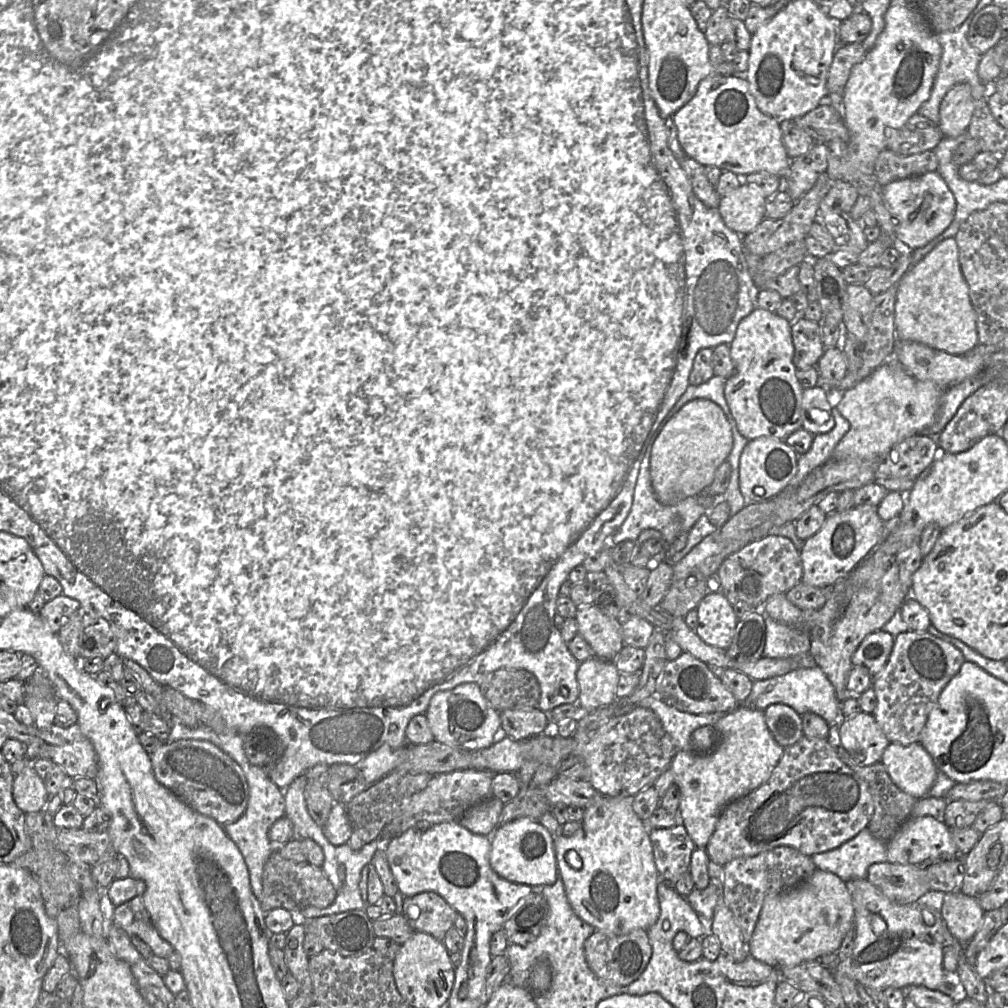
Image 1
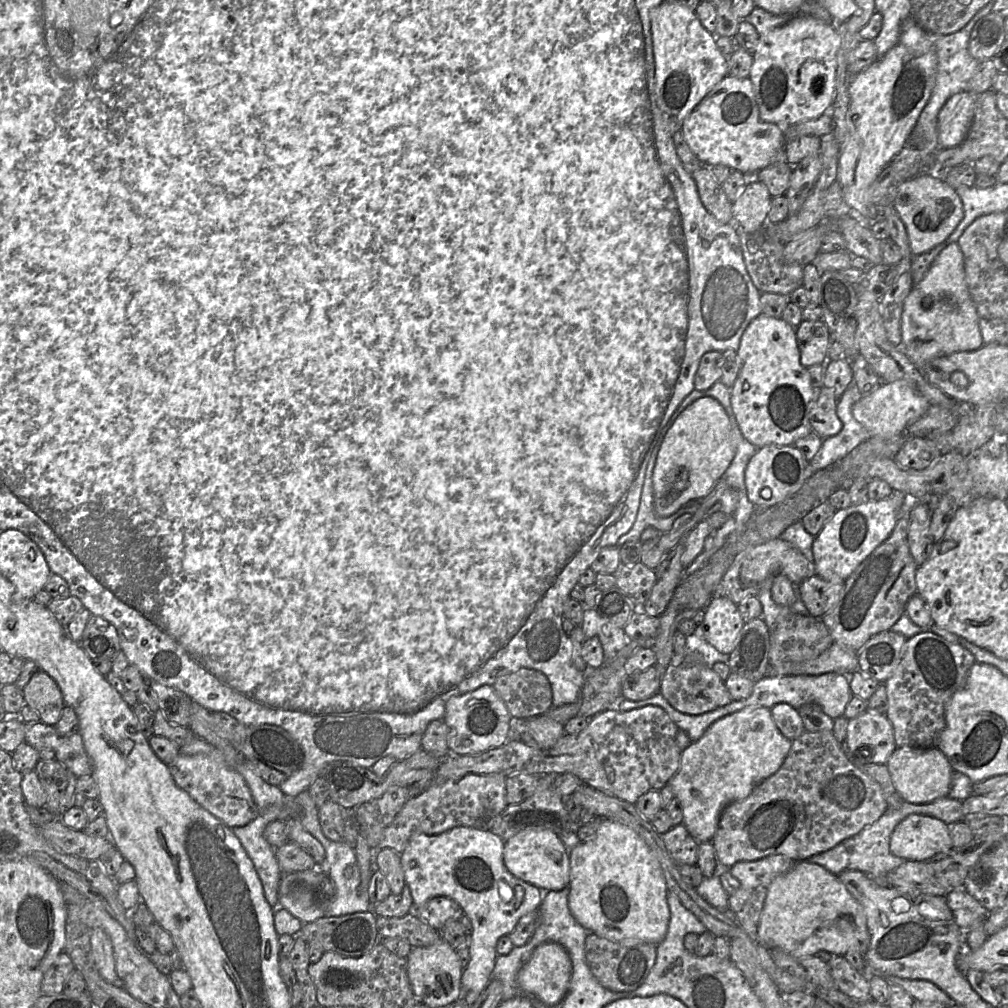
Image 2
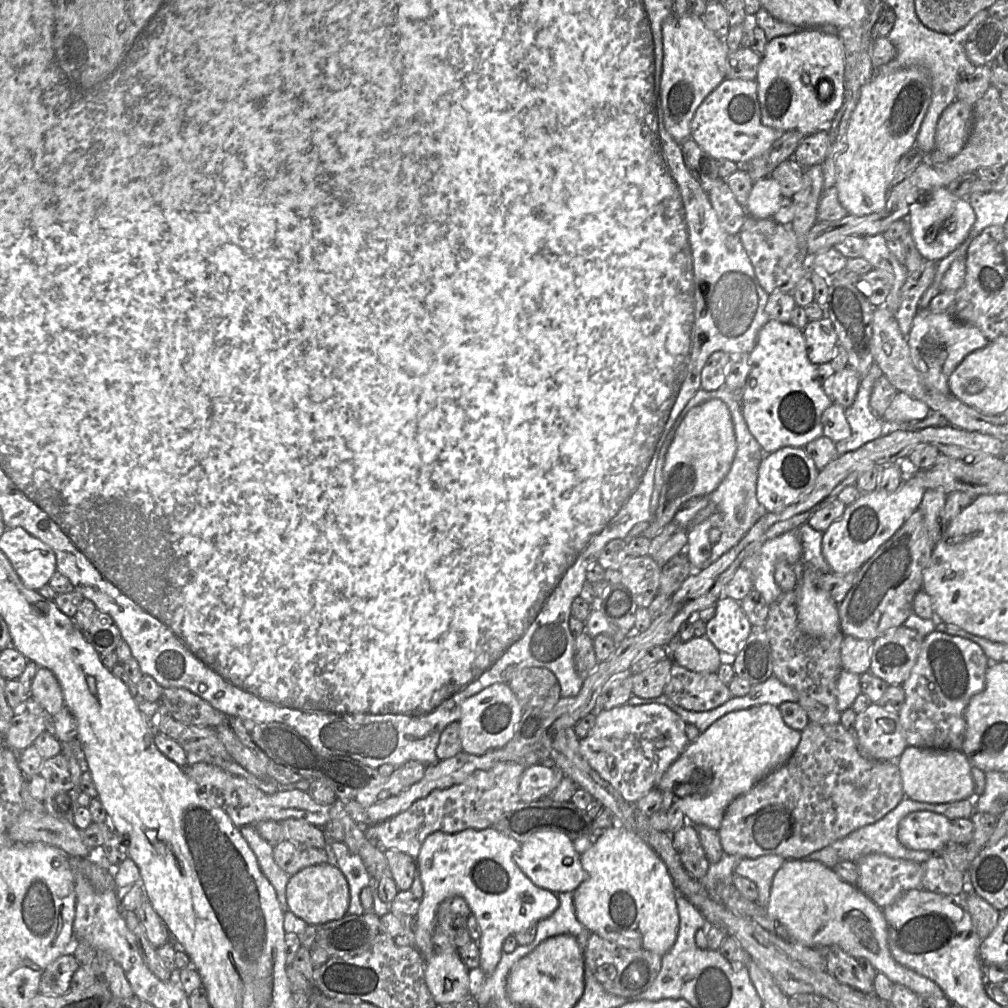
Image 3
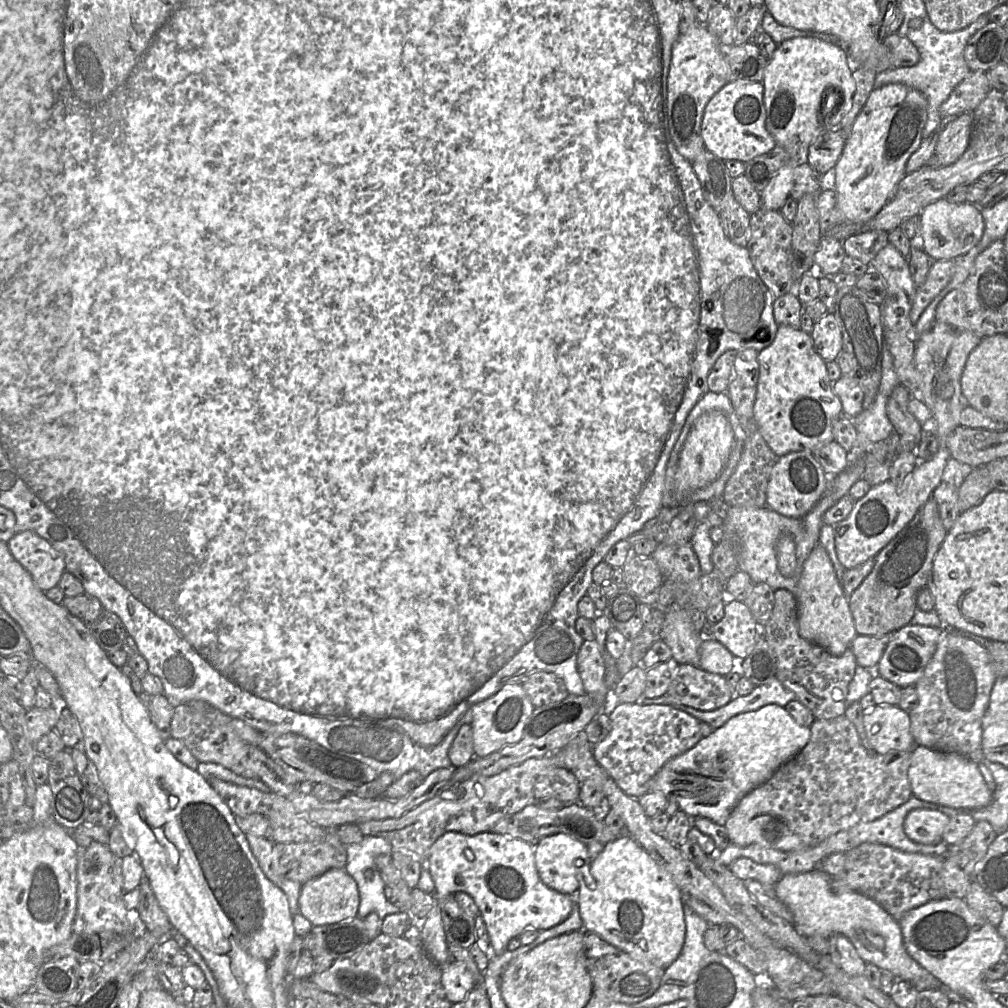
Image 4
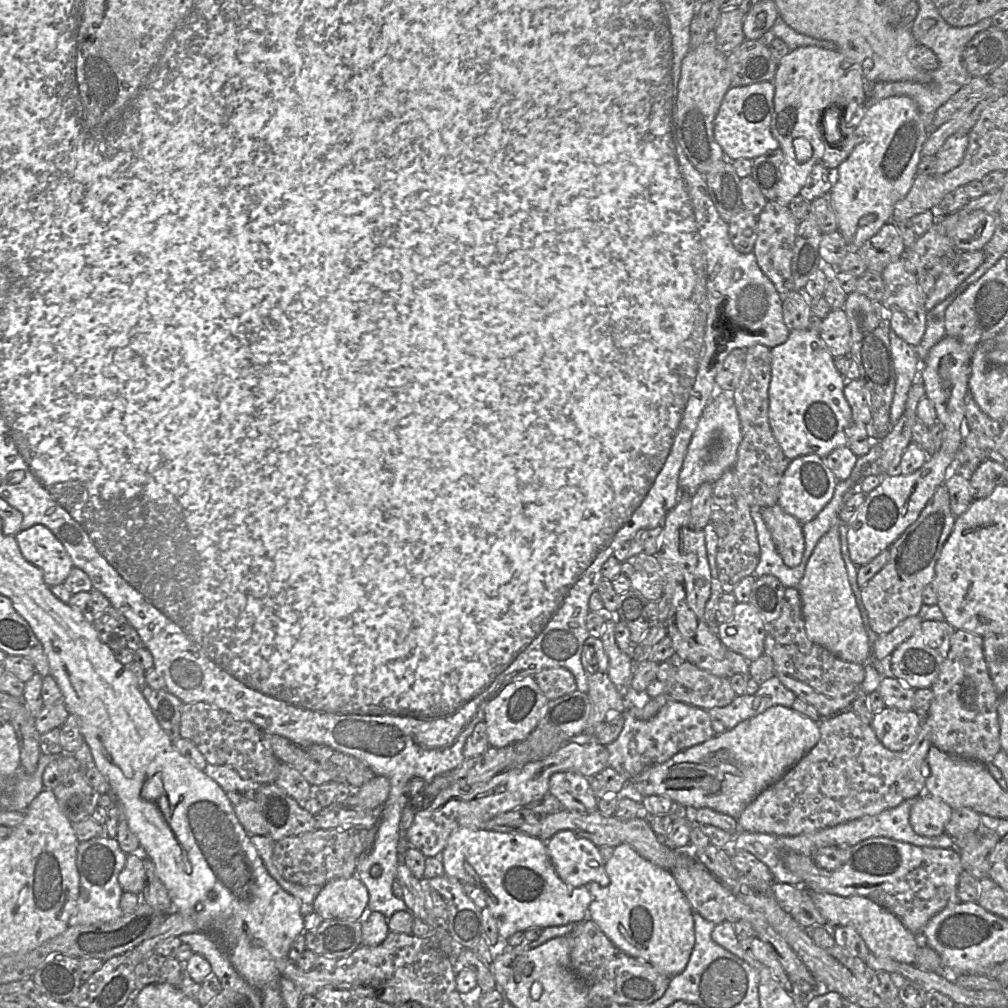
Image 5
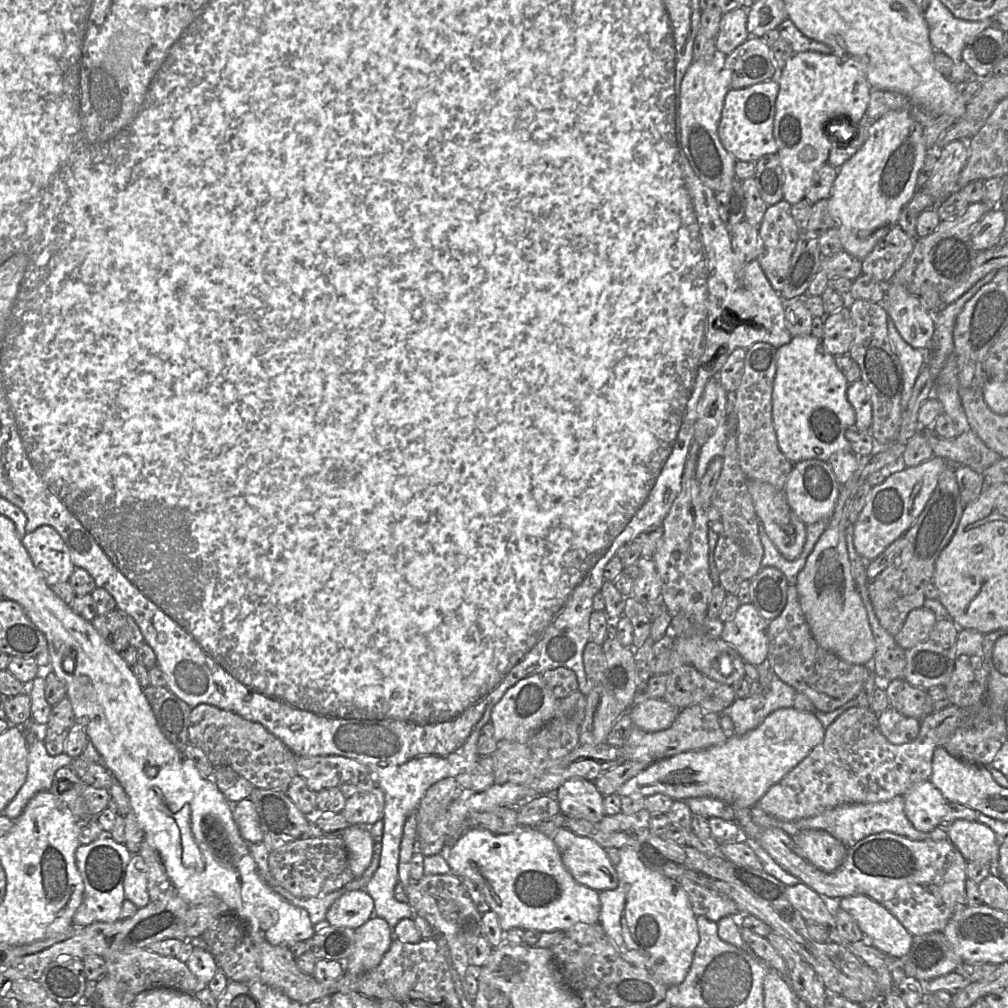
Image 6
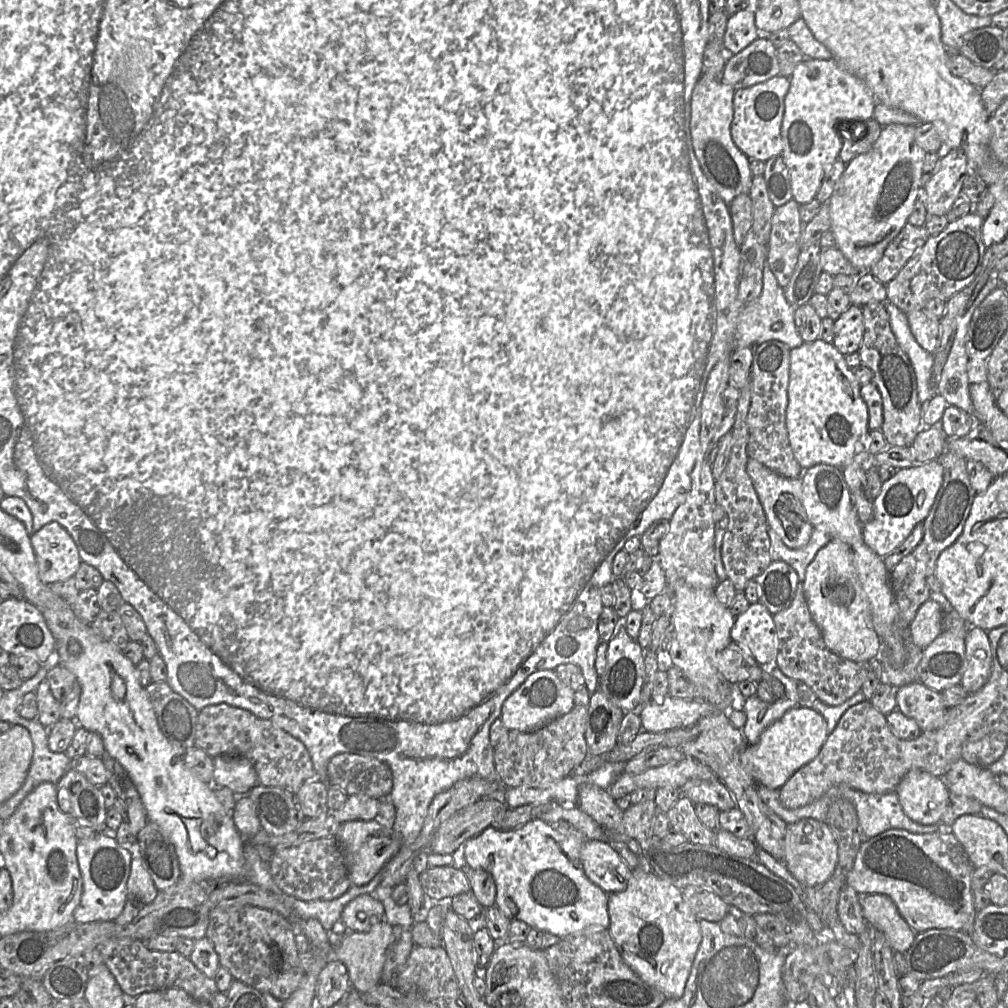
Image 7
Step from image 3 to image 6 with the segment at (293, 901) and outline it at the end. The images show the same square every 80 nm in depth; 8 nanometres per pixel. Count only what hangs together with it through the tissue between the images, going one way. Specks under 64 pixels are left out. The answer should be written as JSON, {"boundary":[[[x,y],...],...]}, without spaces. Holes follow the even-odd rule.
{"boundary":[[[361,889],[346,892],[338,898],[327,911],[325,922],[356,930],[375,917],[378,916],[374,913],[374,901]]]}

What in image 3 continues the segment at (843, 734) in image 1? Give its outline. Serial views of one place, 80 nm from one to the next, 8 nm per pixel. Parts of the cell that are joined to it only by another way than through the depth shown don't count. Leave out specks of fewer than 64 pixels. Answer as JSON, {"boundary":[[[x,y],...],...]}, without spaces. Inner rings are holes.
{"boundary":[[[872,703],[855,719],[860,746],[877,760],[897,760],[908,747],[898,712]]]}

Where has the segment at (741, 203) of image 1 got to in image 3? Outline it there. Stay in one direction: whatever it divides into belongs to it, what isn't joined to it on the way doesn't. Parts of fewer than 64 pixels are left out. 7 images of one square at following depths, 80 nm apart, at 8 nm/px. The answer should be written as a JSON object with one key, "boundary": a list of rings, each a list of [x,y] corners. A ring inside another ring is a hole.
{"boundary":[[[770,178],[753,183],[745,206],[748,216],[758,219],[772,218],[779,208],[781,199],[780,184]]]}

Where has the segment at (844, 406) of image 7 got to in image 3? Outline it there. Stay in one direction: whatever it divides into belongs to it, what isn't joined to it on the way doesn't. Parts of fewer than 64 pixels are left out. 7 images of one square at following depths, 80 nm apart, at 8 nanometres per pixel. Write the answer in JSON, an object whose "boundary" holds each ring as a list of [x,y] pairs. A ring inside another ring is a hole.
{"boundary":[[[769,319],[748,354],[750,372],[740,407],[747,428],[765,454],[785,447],[804,448],[823,436],[821,417],[834,402],[823,388],[818,366],[807,355],[803,330]]]}

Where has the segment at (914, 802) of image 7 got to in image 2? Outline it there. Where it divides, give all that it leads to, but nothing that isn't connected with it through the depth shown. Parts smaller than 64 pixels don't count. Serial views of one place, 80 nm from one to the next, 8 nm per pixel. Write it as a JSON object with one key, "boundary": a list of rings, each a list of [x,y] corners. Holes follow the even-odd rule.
{"boundary":[[[911,814],[894,829],[890,851],[908,861],[927,861],[953,848],[949,825],[935,817]]]}

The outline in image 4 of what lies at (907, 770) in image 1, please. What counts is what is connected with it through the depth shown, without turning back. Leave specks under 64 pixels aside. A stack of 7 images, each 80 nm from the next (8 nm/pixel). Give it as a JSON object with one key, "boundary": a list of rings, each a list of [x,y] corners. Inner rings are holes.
{"boundary":[[[914,746],[908,769],[913,796],[925,802],[973,810],[988,805],[993,791],[985,782],[977,762],[958,754],[947,754],[923,746]]]}

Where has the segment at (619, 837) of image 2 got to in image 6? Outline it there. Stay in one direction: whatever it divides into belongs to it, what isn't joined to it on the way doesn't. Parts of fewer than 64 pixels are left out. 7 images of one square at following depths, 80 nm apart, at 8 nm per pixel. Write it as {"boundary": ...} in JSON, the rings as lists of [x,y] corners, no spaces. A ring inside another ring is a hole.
{"boundary":[[[623,847],[619,851],[620,861],[615,866],[618,886],[614,890],[599,892],[599,924],[626,961],[668,987],[678,985],[685,979],[699,943],[697,916],[679,882],[646,867],[633,849]]]}

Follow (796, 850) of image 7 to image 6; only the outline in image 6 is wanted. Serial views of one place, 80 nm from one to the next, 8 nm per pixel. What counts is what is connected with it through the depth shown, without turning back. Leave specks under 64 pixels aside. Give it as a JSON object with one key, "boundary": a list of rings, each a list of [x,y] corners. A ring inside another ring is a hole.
{"boundary":[[[805,829],[791,837],[801,855],[824,872],[836,870],[845,858],[847,847],[825,830]]]}

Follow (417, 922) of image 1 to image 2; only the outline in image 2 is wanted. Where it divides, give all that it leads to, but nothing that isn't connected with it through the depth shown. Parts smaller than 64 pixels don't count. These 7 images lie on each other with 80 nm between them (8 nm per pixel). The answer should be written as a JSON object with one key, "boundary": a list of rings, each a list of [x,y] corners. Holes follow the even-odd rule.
{"boundary":[[[435,896],[421,906],[412,906],[410,913],[438,931],[448,920],[465,915],[458,902],[445,896]]]}

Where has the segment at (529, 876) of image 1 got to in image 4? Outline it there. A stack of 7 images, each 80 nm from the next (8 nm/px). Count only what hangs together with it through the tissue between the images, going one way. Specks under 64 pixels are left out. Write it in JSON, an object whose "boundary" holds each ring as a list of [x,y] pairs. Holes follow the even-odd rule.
{"boundary":[[[554,834],[542,838],[534,845],[535,865],[542,882],[549,888],[572,897],[576,895],[580,885],[595,887],[590,873],[591,858],[587,845],[566,835]]]}

